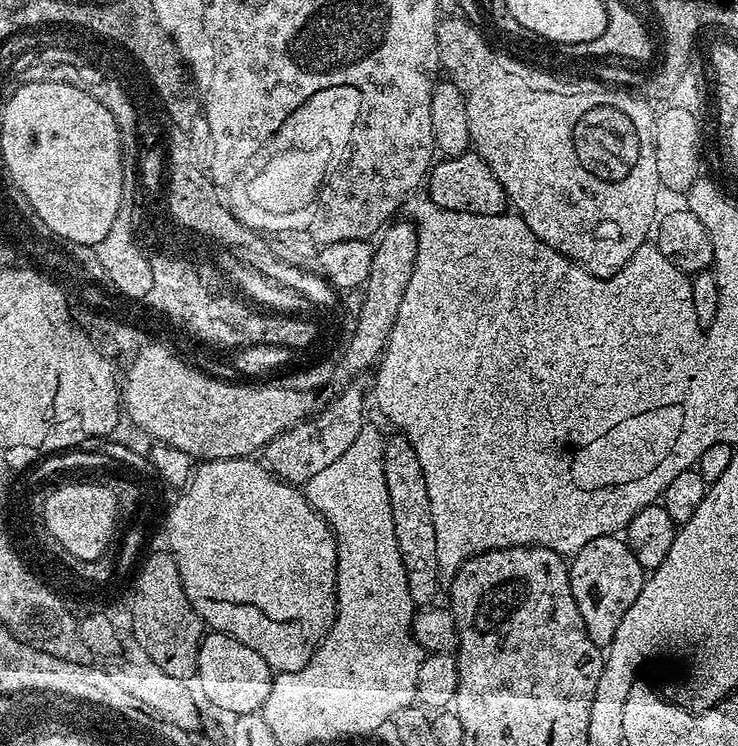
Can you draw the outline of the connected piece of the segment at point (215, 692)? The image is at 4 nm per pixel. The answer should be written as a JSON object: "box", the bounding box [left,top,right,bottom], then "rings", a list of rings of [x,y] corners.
{"box":[195,631,273,717],"rings":[[[209,631],[200,643],[195,679],[200,679],[200,688],[207,703],[221,707],[226,713],[237,717],[260,712],[266,702],[266,694],[270,694],[273,675],[272,667],[262,658],[262,654],[254,654],[250,646],[242,646],[242,642],[224,632]]]}

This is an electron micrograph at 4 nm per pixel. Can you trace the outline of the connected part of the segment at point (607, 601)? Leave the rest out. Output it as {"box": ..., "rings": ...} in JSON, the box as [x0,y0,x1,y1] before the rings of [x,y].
{"box":[568,535,646,650],"rings":[[[619,535],[603,536],[594,538],[594,542],[586,542],[582,550],[574,553],[568,566],[568,577],[578,614],[582,614],[586,634],[590,634],[590,642],[594,642],[594,646],[601,650],[608,649],[610,642],[614,642],[614,634],[626,610],[630,610],[634,598],[638,598],[642,590],[646,570],[638,558],[634,558],[627,539]]]}

